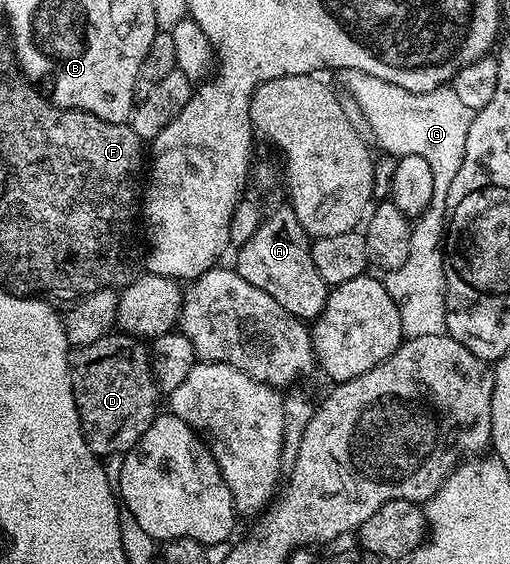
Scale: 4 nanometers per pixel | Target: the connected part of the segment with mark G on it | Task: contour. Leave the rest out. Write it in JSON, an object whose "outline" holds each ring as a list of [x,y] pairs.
{"outline":[[[354,69],[344,70],[343,77],[346,91],[361,108],[374,139],[385,148],[382,150],[395,158],[407,155],[422,156],[431,167],[434,191],[427,209],[412,222],[411,252],[407,254],[403,267],[388,270],[383,280],[387,287],[387,295],[391,295],[391,299],[395,299],[395,307],[399,307],[399,321],[403,323],[406,338],[446,335],[443,242],[447,228],[447,191],[451,191],[451,183],[459,172],[459,166],[463,164],[467,131],[471,127],[474,110],[464,105],[452,87],[416,93],[407,91],[407,87],[395,87],[395,83],[387,83],[387,79],[375,79],[375,75],[367,75]]]}

